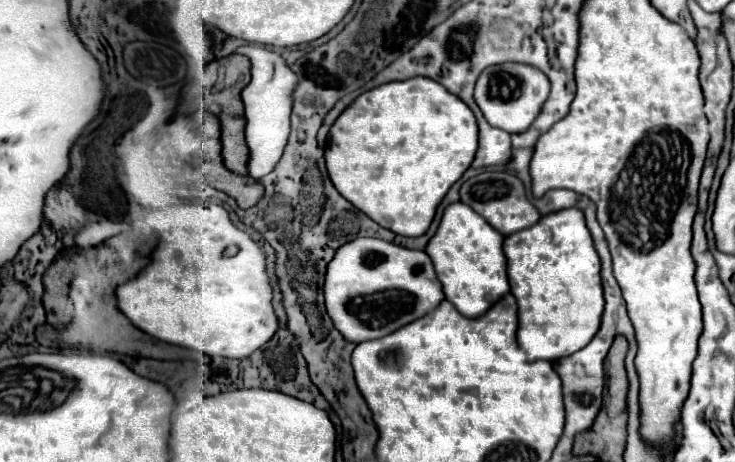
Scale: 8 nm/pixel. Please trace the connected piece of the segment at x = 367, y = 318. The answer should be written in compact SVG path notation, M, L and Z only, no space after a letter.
M356 238L344 244L328 264L324 296L334 326L346 340L358 344L426 316L444 300L444 290L426 252L378 238Z

